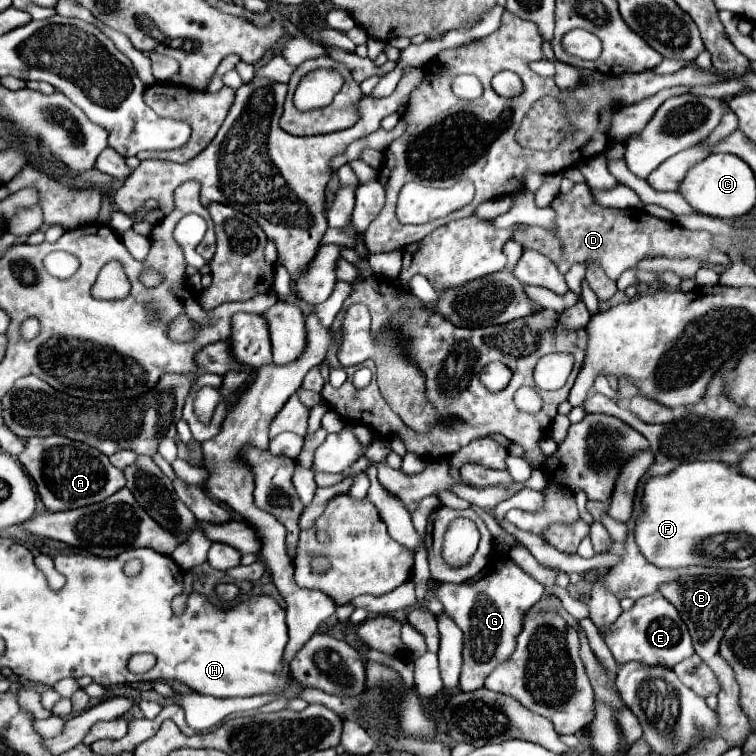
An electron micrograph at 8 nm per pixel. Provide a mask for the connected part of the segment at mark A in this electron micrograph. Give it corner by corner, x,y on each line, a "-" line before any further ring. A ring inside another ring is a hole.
57,434
47,438
29,438
23,454
19,456
19,462
35,480
39,498
51,512
103,502
125,486
123,472
115,468
109,458
103,456
103,452

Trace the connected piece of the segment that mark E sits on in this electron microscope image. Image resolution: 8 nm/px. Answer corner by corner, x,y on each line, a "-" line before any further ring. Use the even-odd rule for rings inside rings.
651,594
651,596
639,598
635,602
635,606
629,612
623,612
615,620
615,624
607,626
601,632
601,636
619,664
637,660
637,662
643,662
649,666
673,668
677,662
681,662
693,654
691,636
689,636
685,622
681,620
675,606
671,602
667,602
661,594

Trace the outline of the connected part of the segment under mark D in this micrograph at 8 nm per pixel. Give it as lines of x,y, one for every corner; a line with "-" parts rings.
575,184
569,194
561,194
561,202
551,202
549,206
551,206
551,208
555,210
555,214
557,214
557,218
555,218
555,228
553,228
553,230
547,230
547,228
541,228
541,226
517,226
517,228
513,230
513,240
519,242
523,248
533,248
533,250
545,254
547,258
551,258
551,260
557,264
557,268
559,268
561,274
569,272
573,264
583,264
583,266
587,266
587,264
595,262
595,264
599,264
599,266
605,270
605,274
607,274
611,280
617,280
625,270
635,268
641,260
645,260
645,258
637,258
637,260
627,262
629,258
635,258
635,256
699,258
699,256
707,254
707,262
709,262
709,264
725,264
725,266
727,266
727,264
731,262
725,254
719,254
719,252
711,250
711,244
709,244
709,242
711,242
711,234
709,234
709,232
681,228
681,226
677,226
677,224
673,224
673,222
659,220
659,218
655,218
655,216
651,216
651,214
647,214
645,210
639,210
639,208
635,208
635,212
633,212
633,210
605,208
605,206
601,206
601,204
595,202
595,198
593,198
593,194
591,194
591,190
589,190
587,184

